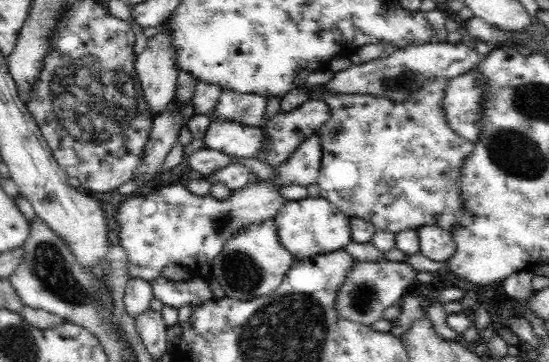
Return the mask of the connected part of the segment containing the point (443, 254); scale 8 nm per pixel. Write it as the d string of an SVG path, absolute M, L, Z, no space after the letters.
M424 225L414 230L418 235L419 252L431 261L445 262L452 254L453 240L446 229L436 225Z

